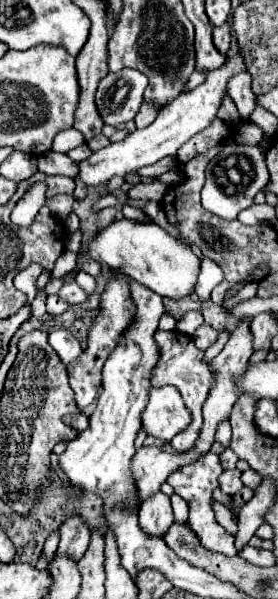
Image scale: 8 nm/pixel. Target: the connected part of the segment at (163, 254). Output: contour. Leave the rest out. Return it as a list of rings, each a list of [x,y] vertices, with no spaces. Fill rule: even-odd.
[[[128,218],[114,220],[104,230],[96,232],[84,254],[80,258],[90,258],[96,262],[104,262],[110,268],[116,268],[130,278],[138,280],[142,286],[154,290],[164,298],[182,298],[188,296],[192,286],[196,284],[200,260],[194,256],[190,246],[172,238],[164,228],[154,222],[134,222]]]

